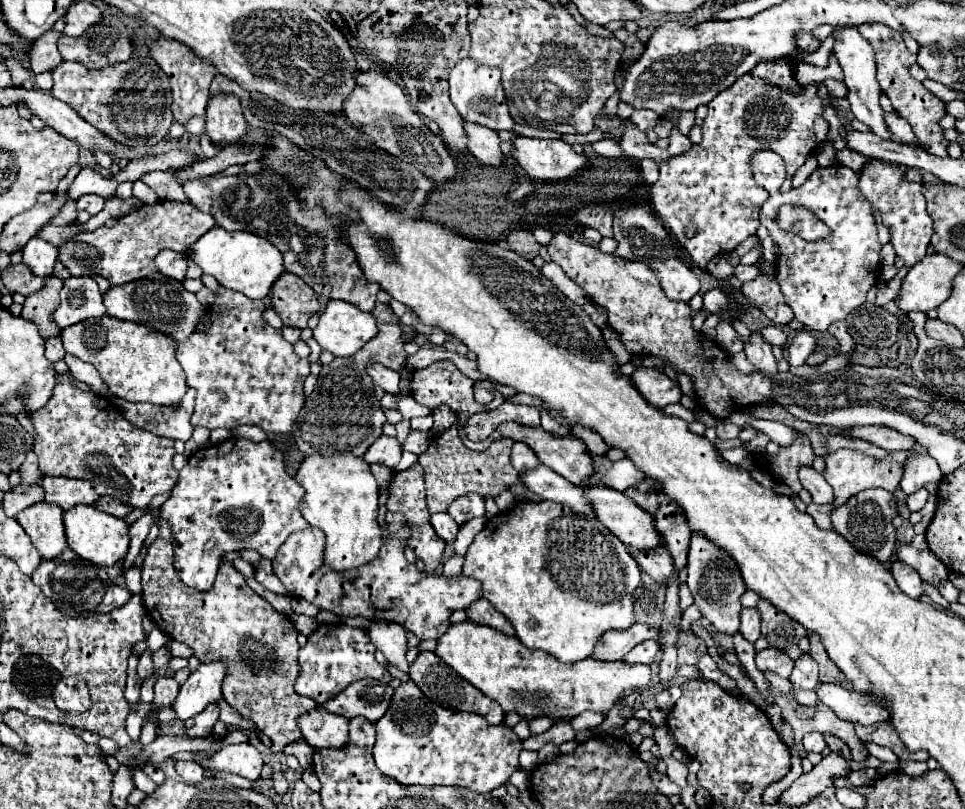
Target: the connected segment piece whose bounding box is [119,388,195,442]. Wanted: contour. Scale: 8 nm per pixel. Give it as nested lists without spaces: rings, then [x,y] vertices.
[[[191,388],[183,396],[183,400],[175,406],[131,404],[131,402],[119,400],[121,414],[135,426],[141,426],[143,430],[149,430],[157,436],[183,440],[183,442],[187,442],[193,432],[193,426],[189,422],[193,414],[193,406],[195,406],[195,390]]]

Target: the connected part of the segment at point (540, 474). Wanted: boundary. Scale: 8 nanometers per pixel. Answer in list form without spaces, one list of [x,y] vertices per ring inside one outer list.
[[[539,464],[535,470],[521,472],[521,474],[519,474],[519,480],[521,480],[531,492],[543,496],[545,500],[551,500],[551,502],[563,502],[563,504],[571,506],[573,510],[579,510],[579,512],[583,512],[583,514],[591,514],[591,516],[595,516],[595,514],[591,512],[591,504],[589,504],[587,498],[585,498],[585,490],[573,486],[571,482],[567,482],[565,478],[561,478],[561,476],[555,474],[553,470],[547,470],[547,466],[543,466],[543,464]]]

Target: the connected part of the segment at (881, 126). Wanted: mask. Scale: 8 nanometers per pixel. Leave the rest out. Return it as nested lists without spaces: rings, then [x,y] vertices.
[[[856,27],[843,28],[839,32],[833,34],[835,36],[835,44],[833,44],[833,52],[837,56],[839,66],[845,72],[845,86],[849,88],[847,92],[847,100],[851,102],[851,112],[855,114],[855,118],[863,124],[867,124],[875,134],[879,134],[881,138],[891,138],[891,132],[887,130],[887,124],[883,120],[883,110],[879,106],[879,96],[881,96],[881,88],[877,84],[877,64],[875,64],[875,52],[871,48],[871,44],[859,34]]]

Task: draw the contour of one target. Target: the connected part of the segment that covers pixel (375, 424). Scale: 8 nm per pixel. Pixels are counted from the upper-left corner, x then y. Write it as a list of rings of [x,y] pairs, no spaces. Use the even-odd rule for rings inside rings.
[[[377,302],[373,308],[373,316],[379,322],[379,334],[351,358],[333,358],[333,362],[323,366],[317,388],[307,396],[303,410],[295,420],[293,438],[305,456],[345,452],[363,456],[367,448],[383,434],[383,424],[387,420],[373,394],[373,382],[367,374],[367,364],[379,362],[400,373],[405,368],[407,354],[403,350],[399,318],[393,314],[391,306]]]

